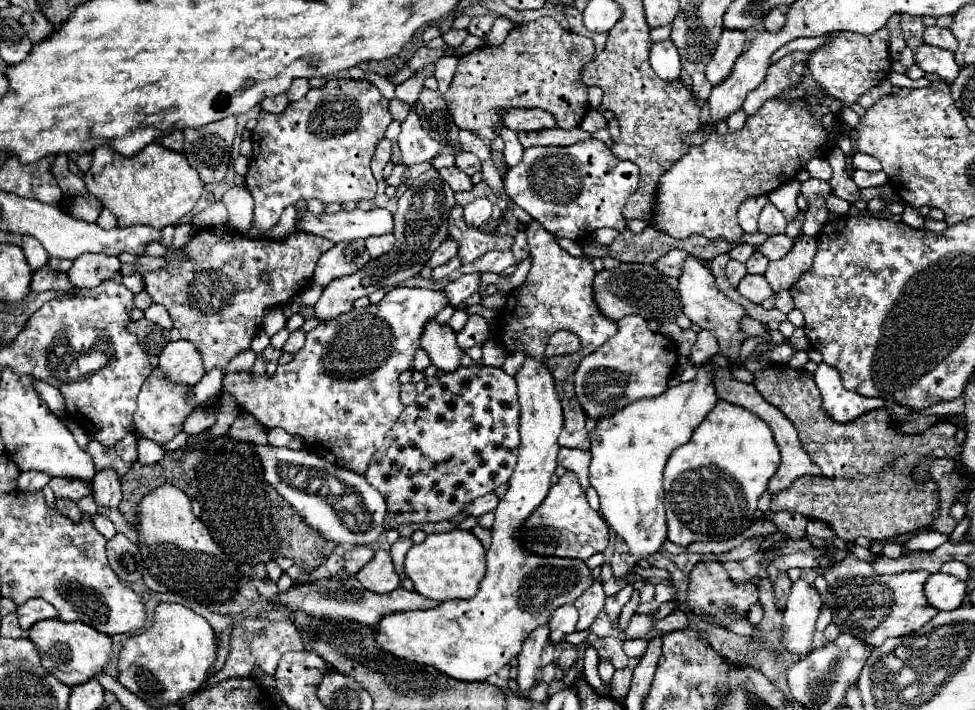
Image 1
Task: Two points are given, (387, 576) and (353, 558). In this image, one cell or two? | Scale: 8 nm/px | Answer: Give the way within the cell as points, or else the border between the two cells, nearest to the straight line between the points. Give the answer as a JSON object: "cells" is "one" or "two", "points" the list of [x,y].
{"cells":"two","points":[[355,576],[355,573],[358,573],[373,559],[375,550]]}

